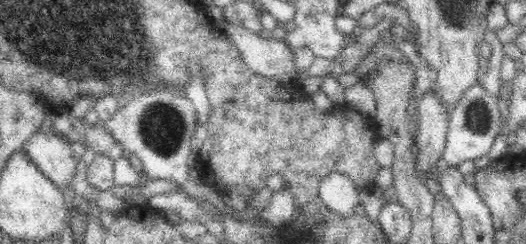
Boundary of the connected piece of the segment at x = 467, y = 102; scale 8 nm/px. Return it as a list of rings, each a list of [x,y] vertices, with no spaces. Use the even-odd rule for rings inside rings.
[[[480,85],[468,87],[452,106],[451,127],[447,131],[445,147],[442,153],[444,161],[459,166],[465,161],[492,155],[492,147],[501,129],[501,117],[496,100]]]

